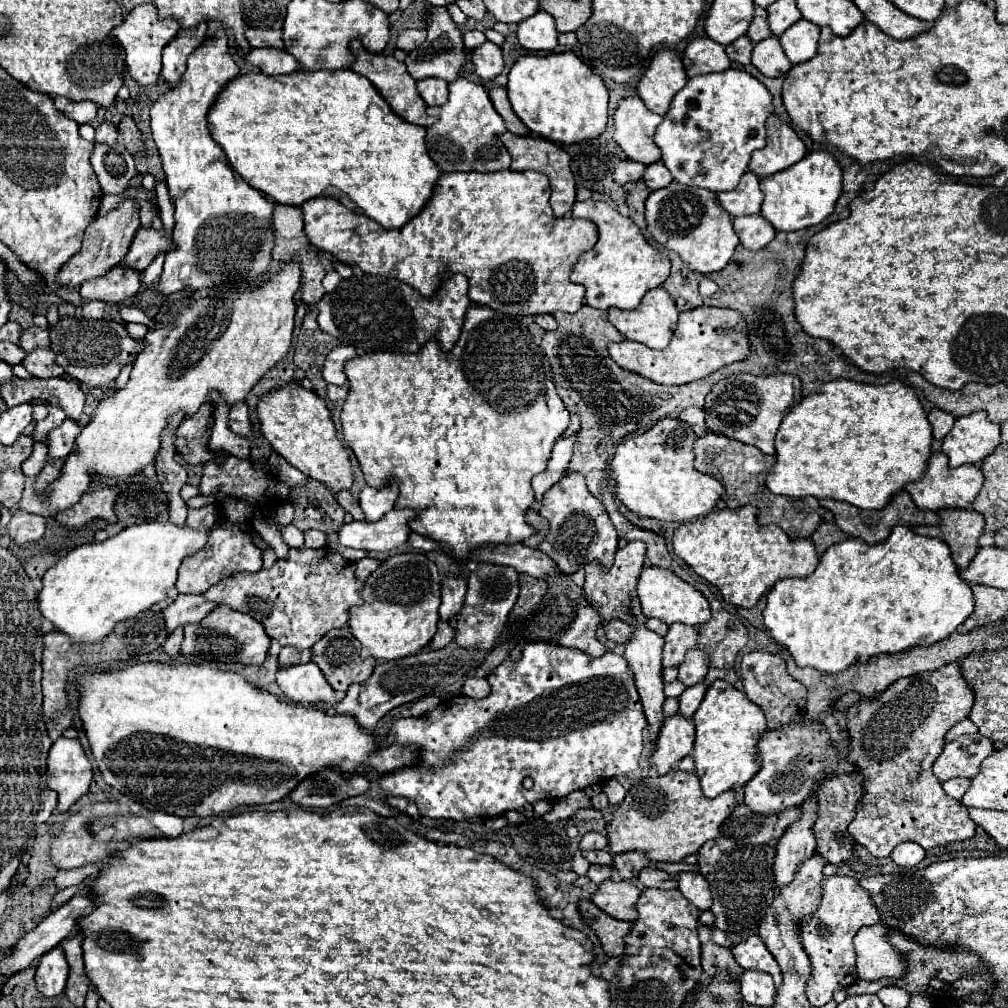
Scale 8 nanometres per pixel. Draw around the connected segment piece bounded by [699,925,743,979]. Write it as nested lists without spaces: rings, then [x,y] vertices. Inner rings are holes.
[[[699,925],[699,941],[701,941],[701,965],[703,965],[703,977],[713,977],[717,971],[721,969],[729,969],[733,975],[737,973],[737,977],[741,977],[743,969],[737,965],[737,961],[733,959],[731,949],[719,947],[711,941],[711,933],[713,933],[713,925]]]

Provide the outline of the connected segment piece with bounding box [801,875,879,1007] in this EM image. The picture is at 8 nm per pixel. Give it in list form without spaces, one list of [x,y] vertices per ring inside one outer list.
[[[833,875],[823,881],[823,899],[821,899],[819,909],[813,913],[813,917],[801,921],[803,949],[807,951],[807,955],[811,959],[811,967],[813,967],[813,975],[809,977],[809,985],[807,985],[807,997],[813,1007],[821,1007],[821,1005],[829,1003],[833,999],[835,991],[847,989],[849,985],[853,985],[857,981],[857,971],[855,971],[857,953],[853,947],[853,937],[861,927],[873,925],[877,921],[879,921],[879,911],[873,907],[873,899],[869,897],[869,893],[859,885],[859,879],[847,877],[847,875]]]

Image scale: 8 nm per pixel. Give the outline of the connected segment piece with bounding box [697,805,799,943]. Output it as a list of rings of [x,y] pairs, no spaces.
[[[737,805],[735,811],[721,825],[719,837],[707,841],[697,853],[697,865],[707,883],[711,885],[713,895],[713,915],[715,927],[723,929],[733,943],[741,943],[749,939],[749,935],[757,935],[757,925],[763,919],[769,903],[773,901],[773,857],[775,845],[783,835],[785,827],[789,827],[799,815],[799,809],[791,809],[777,815],[759,815],[747,809],[745,805]]]

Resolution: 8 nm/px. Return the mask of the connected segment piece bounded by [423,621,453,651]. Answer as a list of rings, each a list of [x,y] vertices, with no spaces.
[[[439,623],[439,629],[437,629],[437,633],[435,633],[435,637],[431,639],[431,643],[427,643],[427,647],[423,649],[423,651],[435,651],[435,649],[441,649],[441,647],[445,647],[445,645],[449,645],[453,641],[453,629],[451,629],[451,625],[449,623]]]

